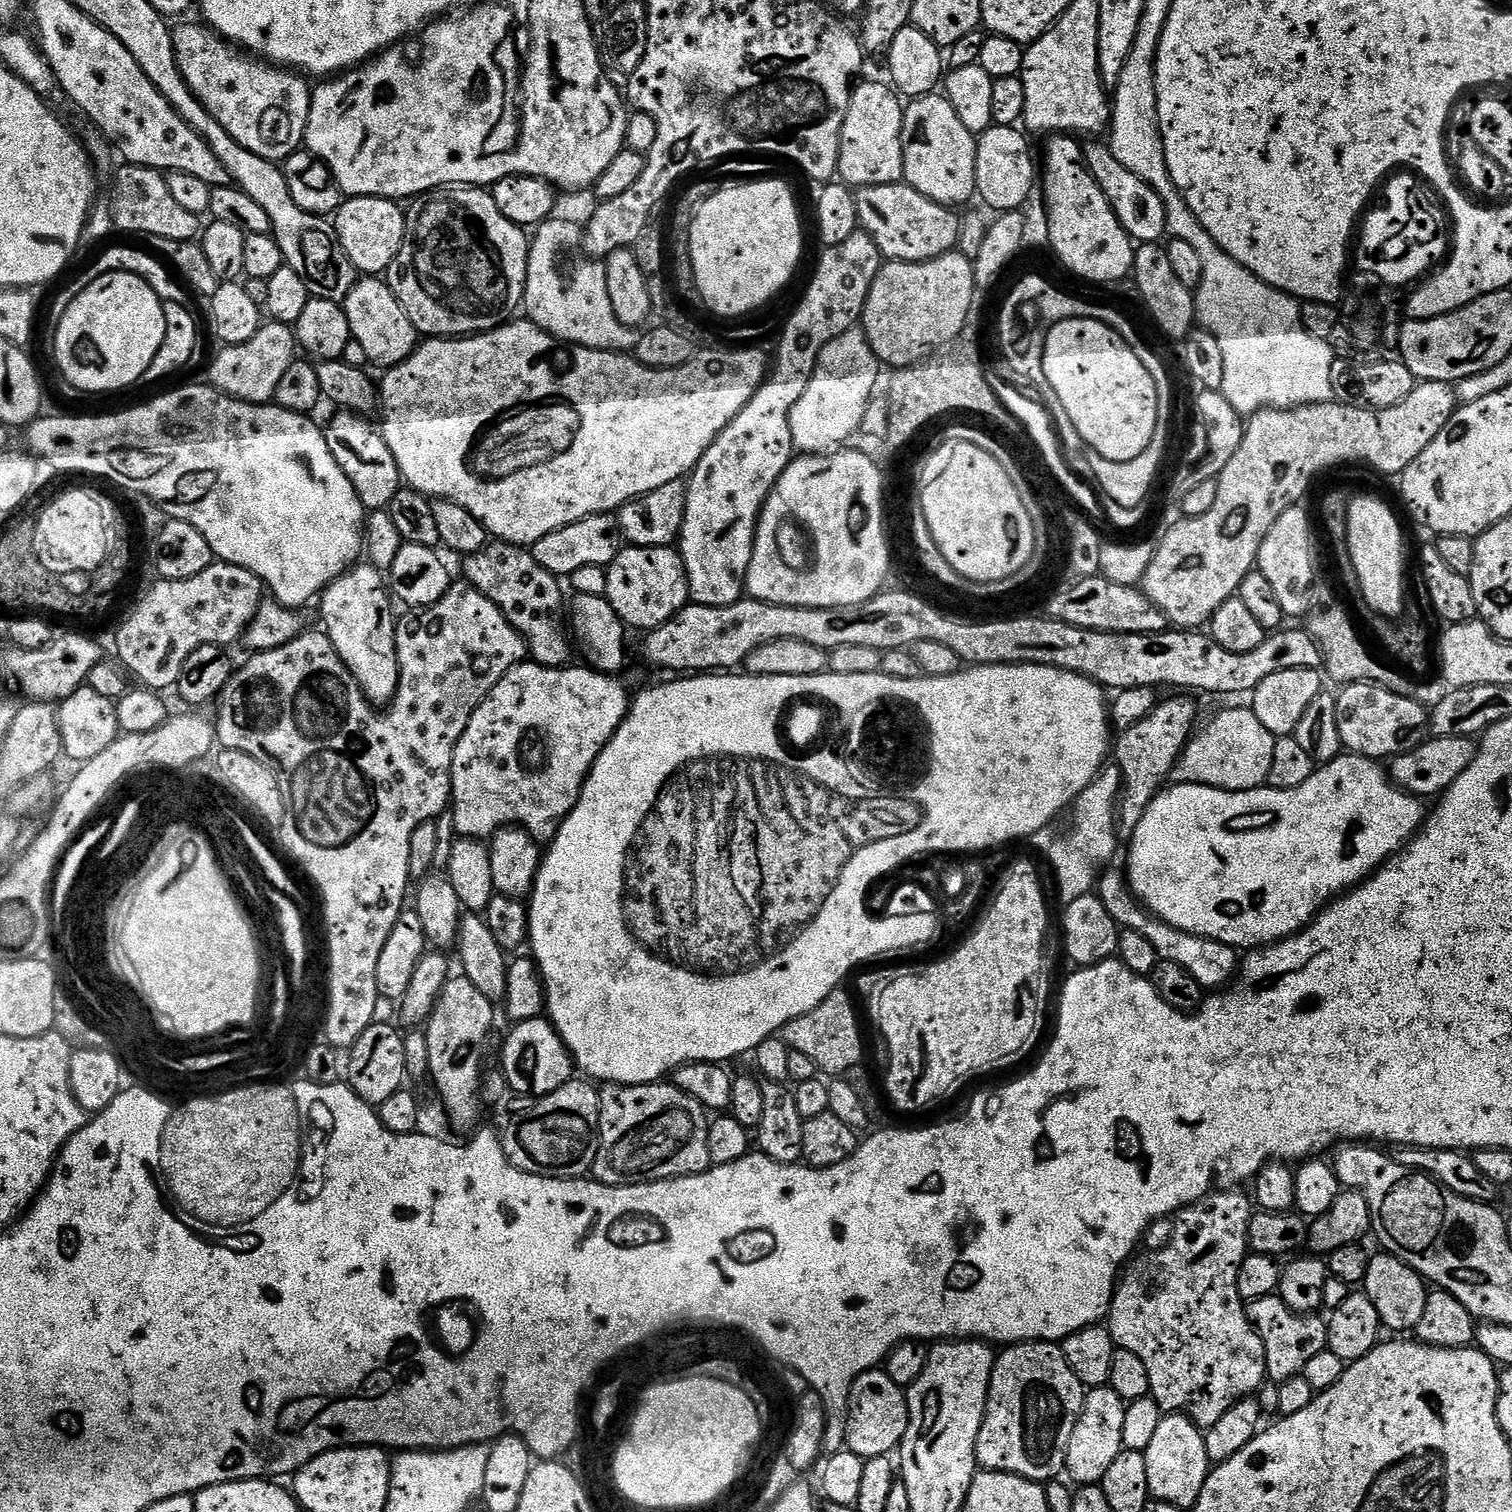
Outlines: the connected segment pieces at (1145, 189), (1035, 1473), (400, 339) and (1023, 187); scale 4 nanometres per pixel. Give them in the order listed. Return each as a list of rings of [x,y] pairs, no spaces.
[[[1090,140],[1083,145],[1084,162],[1090,170],[1091,176],[1098,182],[1102,192],[1106,194],[1115,216],[1135,243],[1159,243],[1165,237],[1168,229],[1165,203],[1148,183],[1144,182],[1142,178],[1138,178],[1136,174],[1131,174],[1126,166],[1122,166],[1118,162],[1107,143],[1102,144],[1098,141]]]
[[[1029,1342],[1005,1347],[997,1355],[988,1387],[984,1421],[978,1430],[976,1463],[989,1472],[1009,1472],[1047,1482],[1065,1471],[1066,1446],[1082,1414],[1086,1389],[1056,1342]]]
[[[360,278],[350,290],[350,294],[342,302],[346,310],[346,318],[350,318],[350,330],[353,340],[357,340],[366,350],[369,365],[377,364],[380,370],[398,366],[418,347],[418,333],[410,322],[406,310],[394,298],[387,283],[380,278]]]
[[[993,124],[991,128],[979,133],[976,142],[976,196],[988,208],[993,208],[993,213],[1019,212],[1025,206],[1024,203],[1032,196],[1032,191],[1038,188],[1038,160],[1032,157],[1032,148],[1028,145],[1029,137],[1019,127],[998,126]]]

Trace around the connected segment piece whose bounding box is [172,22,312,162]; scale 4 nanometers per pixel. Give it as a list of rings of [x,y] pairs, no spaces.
[[[203,23],[184,24],[172,33],[172,49],[176,52],[178,70],[186,86],[196,95],[198,102],[246,150],[267,160],[283,162],[304,144],[304,131],[312,105],[312,88],[303,75],[284,66],[273,66],[251,54],[245,54],[239,47],[213,34]]]

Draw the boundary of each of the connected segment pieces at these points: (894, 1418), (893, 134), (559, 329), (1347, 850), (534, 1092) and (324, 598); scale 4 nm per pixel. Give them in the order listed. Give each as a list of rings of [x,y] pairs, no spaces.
[[[882,1370],[864,1372],[856,1378],[848,1395],[847,1451],[864,1457],[887,1456],[900,1447],[908,1425],[908,1397]]]
[[[876,80],[857,83],[846,110],[846,122],[842,122],[836,171],[839,179],[853,190],[898,184],[904,179],[902,122],[905,105],[901,97],[887,83],[884,84]]]
[[[549,218],[535,229],[528,245],[528,277],[522,308],[527,319],[557,341],[582,348],[601,348],[603,352],[631,353],[637,333],[627,328],[610,306],[606,290],[606,270],[599,259],[582,254],[582,228],[578,223]]]
[[[1341,754],[1334,757],[1328,764],[1319,765],[1316,773],[1306,778],[1302,786],[1294,786],[1294,790],[1278,790],[1265,786],[1245,792],[1227,792],[1221,788],[1211,788],[1201,784],[1173,783],[1161,790],[1152,799],[1150,806],[1146,806],[1146,814],[1142,814],[1142,822],[1138,822],[1138,830],[1134,830],[1131,841],[1127,845],[1127,848],[1129,847],[1128,868],[1126,867],[1128,886],[1148,911],[1153,912],[1162,922],[1183,932],[1217,940],[1237,950],[1255,950],[1277,944],[1279,940],[1294,936],[1303,928],[1307,928],[1320,911],[1328,907],[1341,894],[1368,879],[1419,832],[1420,825],[1426,819],[1425,801],[1419,796],[1408,795],[1402,788],[1397,788],[1392,783],[1389,773],[1385,769],[1383,772],[1380,768],[1383,767],[1377,761],[1368,760],[1364,756]]]
[[[539,1016],[513,1023],[511,1027],[504,1040],[504,1053],[500,1056],[499,1067],[507,1087],[515,1095],[533,1098],[548,1096],[558,1090],[558,1086],[566,1086],[566,1082],[574,1079],[574,1061],[551,1020]]]
[[[367,562],[357,563],[348,569],[319,597],[320,616],[338,658],[360,684],[364,697],[374,706],[392,703],[400,685],[400,663],[396,649],[397,613],[392,613],[393,597],[386,576],[379,568]]]

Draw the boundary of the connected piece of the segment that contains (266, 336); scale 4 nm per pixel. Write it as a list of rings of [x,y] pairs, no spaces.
[[[261,323],[250,342],[230,344],[219,349],[221,352],[213,358],[207,379],[213,388],[226,393],[233,400],[247,404],[271,404],[276,399],[278,382],[292,365],[297,348],[295,331],[289,325]]]

